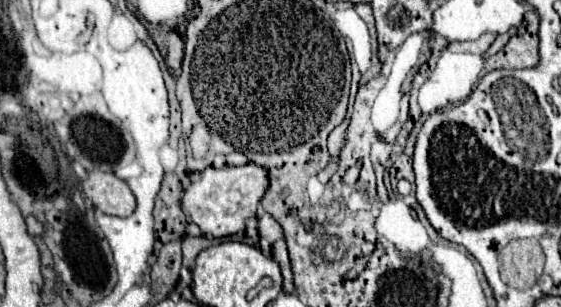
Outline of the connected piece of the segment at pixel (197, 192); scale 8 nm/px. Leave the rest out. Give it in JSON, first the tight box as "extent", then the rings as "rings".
{"extent":[181,163,267,239],"rings":[[[247,163],[243,167],[207,167],[201,173],[199,181],[193,181],[181,193],[181,207],[187,213],[189,221],[193,221],[203,235],[211,235],[217,239],[235,235],[245,229],[245,221],[255,217],[257,205],[267,189],[267,171],[255,163]]]}

